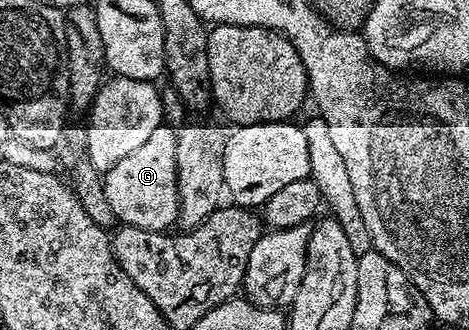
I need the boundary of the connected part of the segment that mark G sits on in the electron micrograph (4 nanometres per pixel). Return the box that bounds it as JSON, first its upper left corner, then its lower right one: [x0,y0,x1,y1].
[102,124,179,232]

